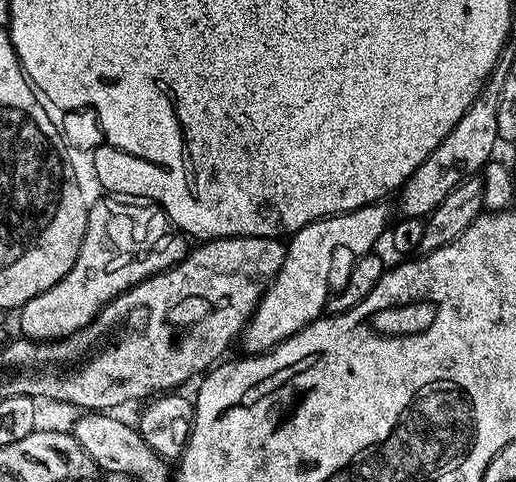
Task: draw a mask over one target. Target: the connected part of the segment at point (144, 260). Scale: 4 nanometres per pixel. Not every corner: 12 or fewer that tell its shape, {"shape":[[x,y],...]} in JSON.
{"shape":[[100,237],[19,309],[26,339],[66,339],[115,297],[185,258],[170,237],[109,263]]}

